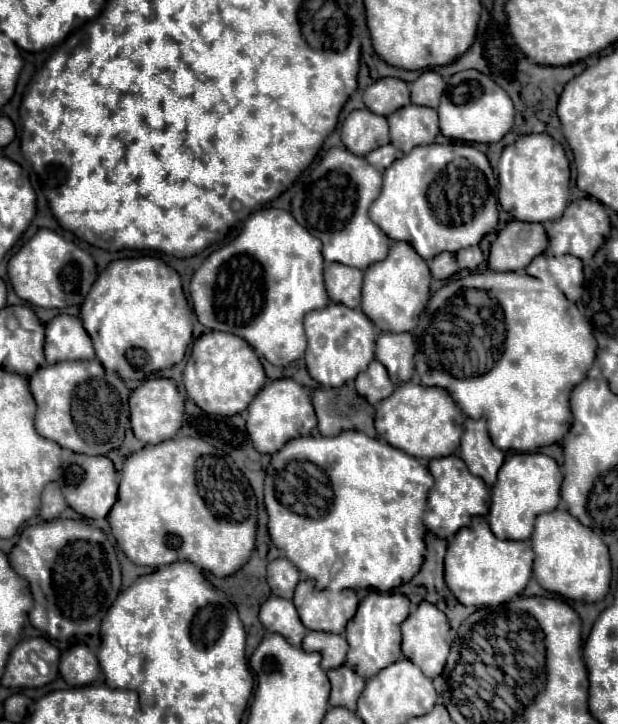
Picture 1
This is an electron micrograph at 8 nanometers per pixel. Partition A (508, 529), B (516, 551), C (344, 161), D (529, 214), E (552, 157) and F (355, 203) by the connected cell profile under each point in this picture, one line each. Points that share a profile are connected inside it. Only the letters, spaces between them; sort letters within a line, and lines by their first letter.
A
B
C F
D E

